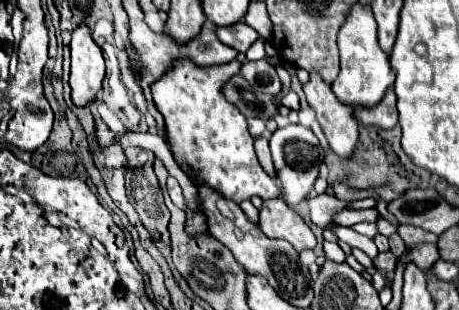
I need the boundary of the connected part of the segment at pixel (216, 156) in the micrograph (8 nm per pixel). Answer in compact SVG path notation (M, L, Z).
M180 59L166 75L152 83L152 99L164 117L168 147L176 163L196 185L208 185L234 203L242 203L254 195L274 199L280 197L280 189L276 189L276 181L256 159L246 117L220 95L220 85L232 73L238 73L238 69L238 61L198 67L188 59Z

